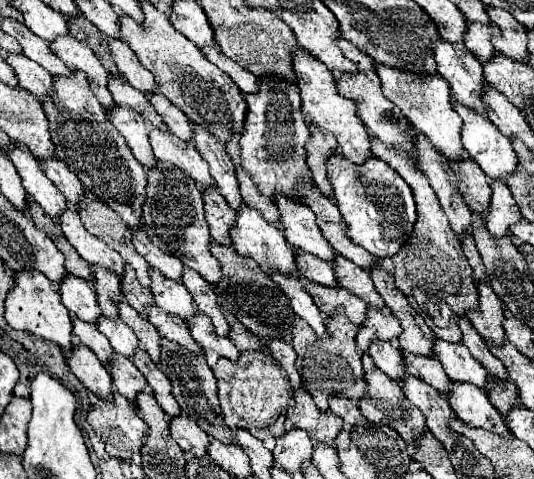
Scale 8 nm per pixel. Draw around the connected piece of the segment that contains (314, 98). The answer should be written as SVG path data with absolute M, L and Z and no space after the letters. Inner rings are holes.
M298 48L296 54L292 56L292 64L294 64L296 78L298 78L302 112L308 118L308 122L332 132L338 140L340 154L344 154L348 160L352 160L356 164L364 164L368 158L372 158L374 154L370 150L370 134L368 134L364 122L360 120L360 116L356 114L356 102L344 98L336 90L334 74L320 60L316 60L310 52L306 52L302 48Z

